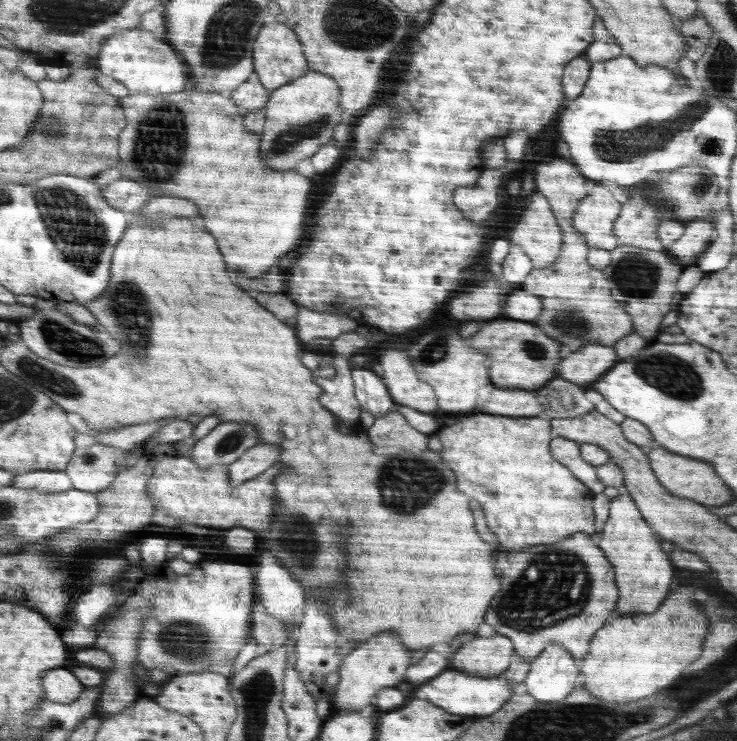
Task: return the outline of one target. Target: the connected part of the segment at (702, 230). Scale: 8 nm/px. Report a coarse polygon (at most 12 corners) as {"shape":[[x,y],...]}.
{"shape":[[706,220],[686,224],[666,252],[684,266],[698,262],[714,239]]}

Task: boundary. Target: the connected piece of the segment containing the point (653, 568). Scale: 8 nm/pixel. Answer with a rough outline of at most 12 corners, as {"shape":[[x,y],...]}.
{"shape":[[628,492],[598,546],[616,568],[617,616],[658,611],[672,566]]}

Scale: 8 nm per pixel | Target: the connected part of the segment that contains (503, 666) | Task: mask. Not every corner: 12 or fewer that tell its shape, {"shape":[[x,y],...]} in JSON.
{"shape":[[476,636],[454,653],[456,670],[494,678],[511,666],[511,637]]}

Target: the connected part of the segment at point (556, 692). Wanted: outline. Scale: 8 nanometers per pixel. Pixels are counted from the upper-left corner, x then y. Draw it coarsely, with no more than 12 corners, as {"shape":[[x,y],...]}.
{"shape":[[560,644],[531,662],[525,693],[562,702],[581,680]]}

